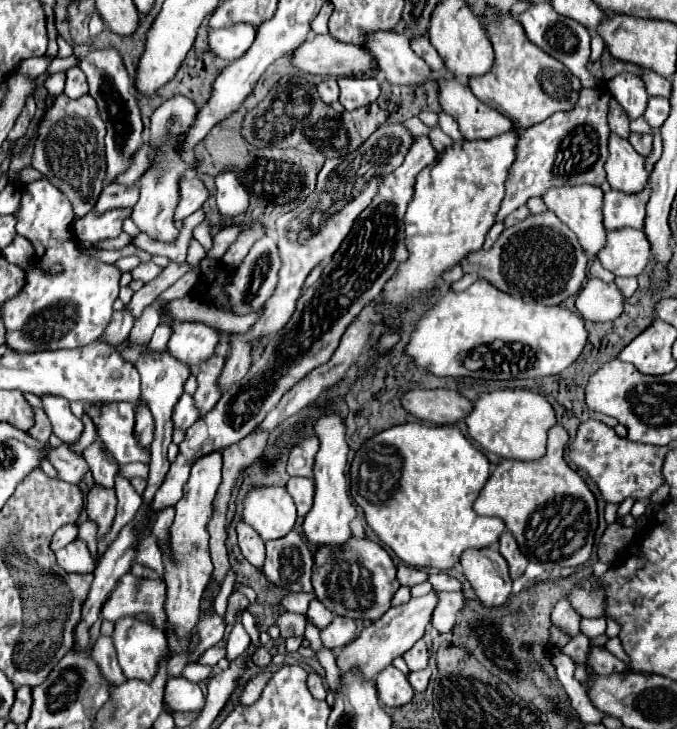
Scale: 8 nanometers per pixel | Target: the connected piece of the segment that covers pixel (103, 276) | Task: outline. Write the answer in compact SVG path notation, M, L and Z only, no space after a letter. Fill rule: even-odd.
M42 179L22 187L22 205L20 211L16 213L16 219L18 219L16 231L34 245L34 263L26 271L26 285L20 291L20 295L6 301L4 305L6 345L16 351L46 351L46 349L74 349L100 339L106 325L110 323L112 305L118 299L120 271L114 265L82 257L76 251L76 237L70 231L70 223L74 219L72 203L50 181ZM54 263L62 263L64 273L46 275L44 271Z

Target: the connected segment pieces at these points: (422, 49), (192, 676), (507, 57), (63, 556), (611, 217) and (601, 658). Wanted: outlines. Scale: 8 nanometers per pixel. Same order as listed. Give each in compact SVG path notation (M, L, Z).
M428 33L422 35L422 39L412 39L410 45L412 45L412 51L414 51L420 59L424 59L426 65L428 65L434 73L444 71L444 63L442 63L442 59L440 59L438 51L432 47L432 43L430 43L430 39L428 39Z
M190 663L184 671L182 671L182 675L188 679L188 681L194 681L194 683L200 683L200 681L204 681L204 679L208 679L208 675L210 675L210 667L202 667L202 665L196 665L196 663Z
M490 7L486 11L486 17L494 17L494 21L486 29L494 45L496 59L492 71L482 77L470 79L468 85L472 93L482 103L506 115L518 129L542 123L558 111L570 111L570 107L574 107L574 103L578 101L578 91L582 89L582 85L578 79L574 79L568 67L534 47L510 13L498 13Z
M76 539L74 543L56 551L56 559L58 565L68 573L92 573L96 567L96 561L82 539Z
M650 183L638 195L622 195L622 191L608 191L604 195L604 227L608 231L632 227L642 229L646 219L646 203L650 199Z
M592 647L590 649L590 665L592 665L594 673L598 673L598 675L612 675L612 673L622 673L628 669L624 661L614 657L604 647Z

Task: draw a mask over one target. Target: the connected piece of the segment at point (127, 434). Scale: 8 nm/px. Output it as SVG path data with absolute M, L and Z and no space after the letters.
M106 403L106 407L100 407L100 409L86 407L86 413L96 425L98 439L104 441L104 445L108 447L108 451L114 455L114 459L120 465L134 463L134 461L150 463L150 455L144 449L140 449L136 439L134 439L134 407L132 407L132 403Z

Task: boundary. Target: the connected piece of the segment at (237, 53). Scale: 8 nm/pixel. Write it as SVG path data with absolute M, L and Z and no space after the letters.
M238 23L226 29L210 29L208 31L208 49L212 55L234 61L242 57L256 37L256 27L248 23Z

